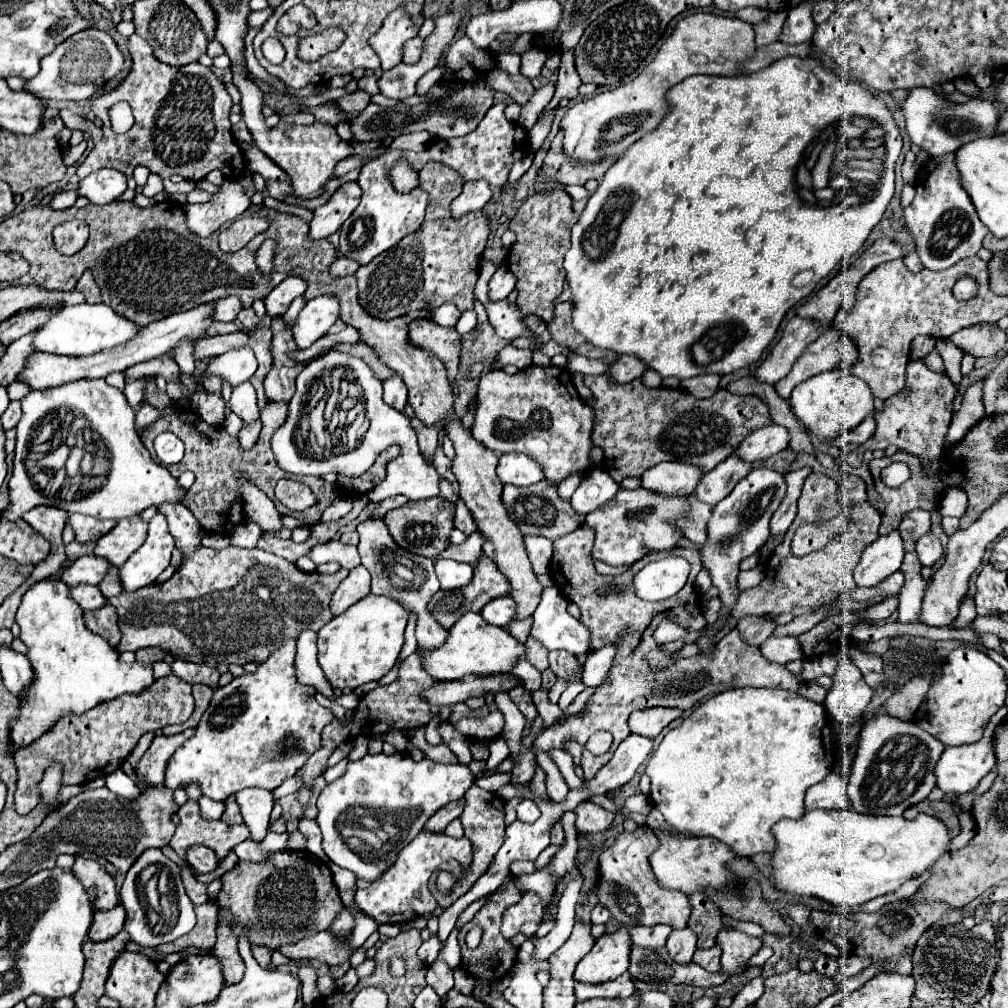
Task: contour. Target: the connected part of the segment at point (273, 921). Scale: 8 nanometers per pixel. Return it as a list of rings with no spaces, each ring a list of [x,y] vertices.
[[[283,850],[271,856],[271,860],[263,864],[255,862],[239,862],[233,870],[225,872],[221,876],[221,890],[217,894],[217,906],[219,910],[227,910],[235,916],[235,922],[231,922],[233,934],[239,938],[241,934],[247,934],[251,944],[267,946],[267,948],[281,948],[289,942],[297,942],[305,936],[317,934],[321,930],[327,930],[335,916],[343,910],[339,890],[335,888],[335,882],[331,880],[331,870],[321,864],[319,858],[315,858],[307,850]]]

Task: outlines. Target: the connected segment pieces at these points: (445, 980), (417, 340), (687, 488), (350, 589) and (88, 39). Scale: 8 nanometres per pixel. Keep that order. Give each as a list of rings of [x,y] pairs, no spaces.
[[[437,962],[429,968],[427,972],[427,984],[439,994],[439,996],[445,996],[451,988],[453,988],[453,970],[443,964],[443,962]]]
[[[429,318],[413,320],[409,324],[409,344],[435,354],[447,368],[449,384],[455,384],[461,354],[461,334],[455,328],[443,328]]]
[[[659,462],[649,468],[641,480],[643,488],[663,494],[687,494],[691,496],[703,478],[703,468],[685,462]]]
[[[361,564],[349,572],[349,576],[339,584],[331,600],[331,612],[337,616],[353,606],[357,600],[371,594],[371,574]]]
[[[89,28],[71,38],[67,38],[59,48],[47,54],[41,60],[41,72],[31,78],[25,86],[27,92],[33,92],[37,98],[55,98],[55,100],[89,100],[95,96],[111,78],[123,72],[125,56],[121,54],[117,42],[111,34]]]

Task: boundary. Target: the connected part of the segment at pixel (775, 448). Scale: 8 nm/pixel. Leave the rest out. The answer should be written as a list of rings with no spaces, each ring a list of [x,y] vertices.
[[[769,424],[751,432],[751,436],[747,436],[743,444],[739,444],[739,456],[747,462],[757,462],[785,450],[789,446],[789,440],[791,434],[785,426]]]

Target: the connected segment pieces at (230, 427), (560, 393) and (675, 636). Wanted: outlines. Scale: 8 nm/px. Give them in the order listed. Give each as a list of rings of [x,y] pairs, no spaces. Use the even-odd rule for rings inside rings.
[[[231,412],[225,417],[223,425],[228,434],[238,438],[238,434],[243,426],[243,421],[235,413]]]
[[[529,366],[517,374],[491,370],[479,380],[477,412],[471,434],[489,450],[501,454],[523,452],[537,460],[545,480],[561,484],[571,474],[587,476],[591,472],[591,432],[595,412],[577,394],[573,376],[559,366]]]
[[[664,619],[654,632],[654,639],[658,644],[665,644],[683,638],[688,633],[688,630],[677,623]]]

